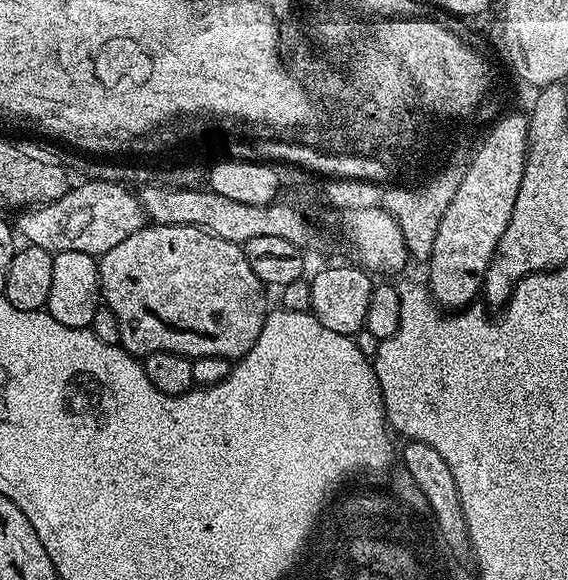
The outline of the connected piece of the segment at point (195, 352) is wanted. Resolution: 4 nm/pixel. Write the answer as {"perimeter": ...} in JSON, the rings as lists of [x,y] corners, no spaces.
{"perimeter":[[[152,222],[130,237],[123,239],[112,250],[105,252],[99,257],[98,263],[100,265],[100,294],[103,303],[112,311],[114,318],[118,318],[120,347],[132,356],[143,358],[155,352],[173,352],[189,358],[217,356],[226,358],[229,362],[235,362],[247,354],[250,346],[254,346],[254,342],[258,342],[258,334],[262,334],[264,319],[268,317],[270,311],[268,300],[264,297],[265,284],[254,274],[254,270],[250,270],[250,262],[246,262],[246,254],[241,245],[234,241],[227,241],[225,238],[216,237],[215,234],[204,228],[194,225],[162,225]]]}

